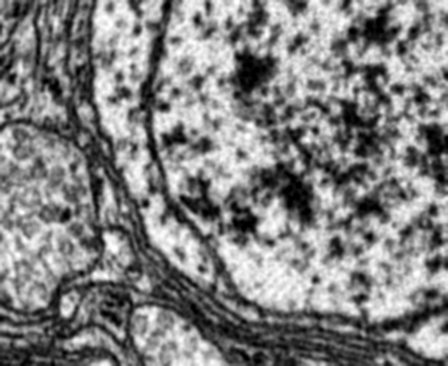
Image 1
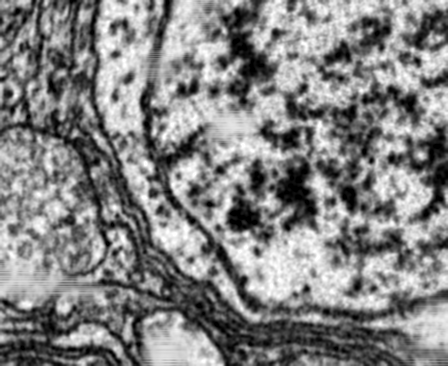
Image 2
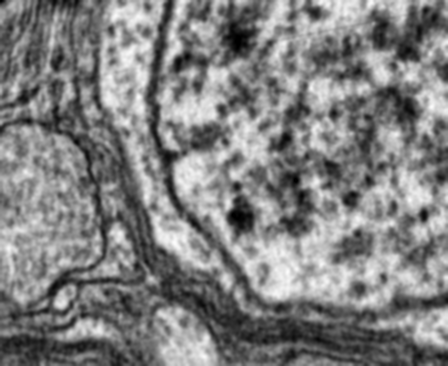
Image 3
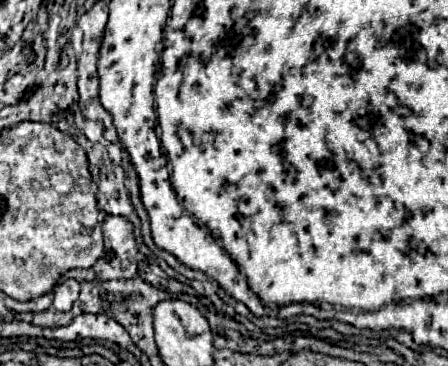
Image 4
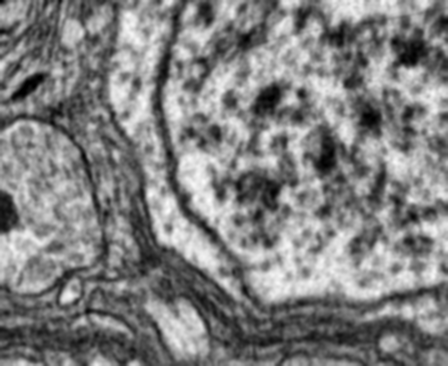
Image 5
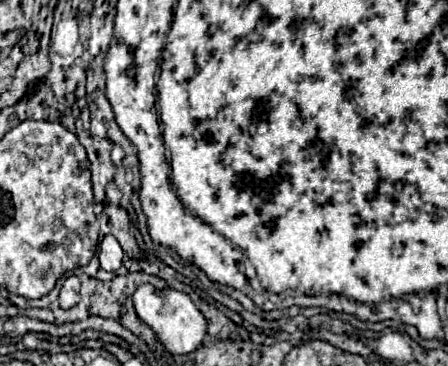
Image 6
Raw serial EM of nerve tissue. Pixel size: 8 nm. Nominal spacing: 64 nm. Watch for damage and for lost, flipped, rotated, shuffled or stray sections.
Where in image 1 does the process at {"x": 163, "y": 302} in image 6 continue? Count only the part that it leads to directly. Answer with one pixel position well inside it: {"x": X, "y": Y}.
{"x": 184, "y": 365}

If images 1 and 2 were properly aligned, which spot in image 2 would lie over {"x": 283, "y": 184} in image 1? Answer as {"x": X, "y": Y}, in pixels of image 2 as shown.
{"x": 280, "y": 181}

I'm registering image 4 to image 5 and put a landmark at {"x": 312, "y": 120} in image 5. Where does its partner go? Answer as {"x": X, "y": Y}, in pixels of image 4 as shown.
{"x": 311, "y": 122}

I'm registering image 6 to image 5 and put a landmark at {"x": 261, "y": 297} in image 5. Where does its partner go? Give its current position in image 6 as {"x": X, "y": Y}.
{"x": 266, "y": 288}

